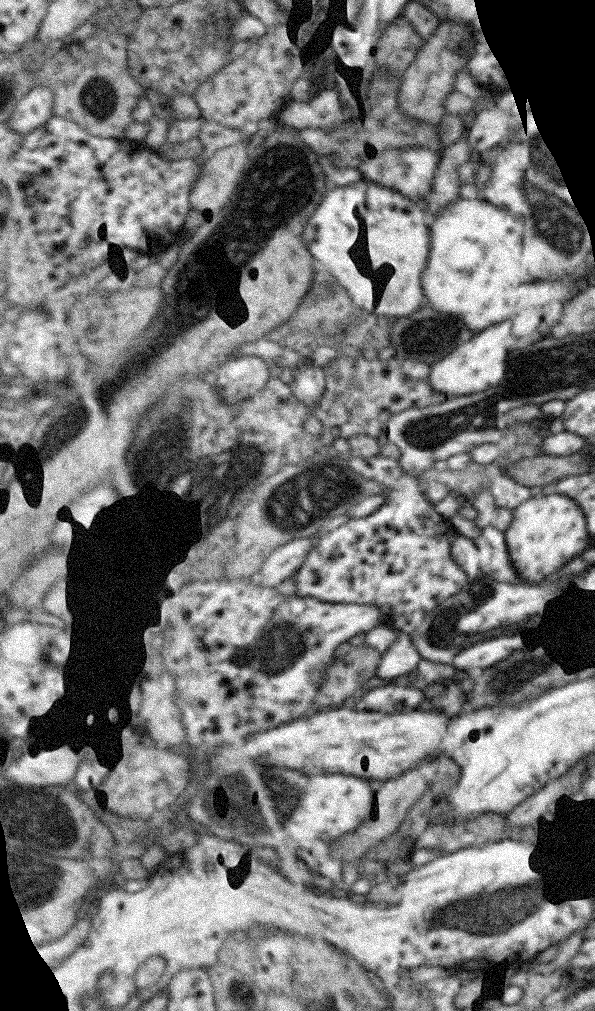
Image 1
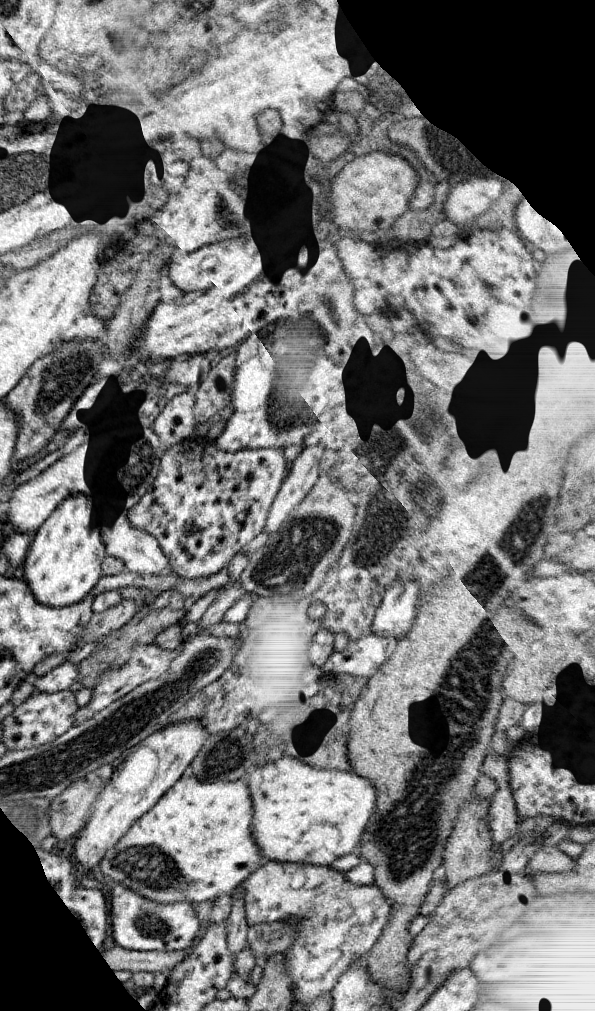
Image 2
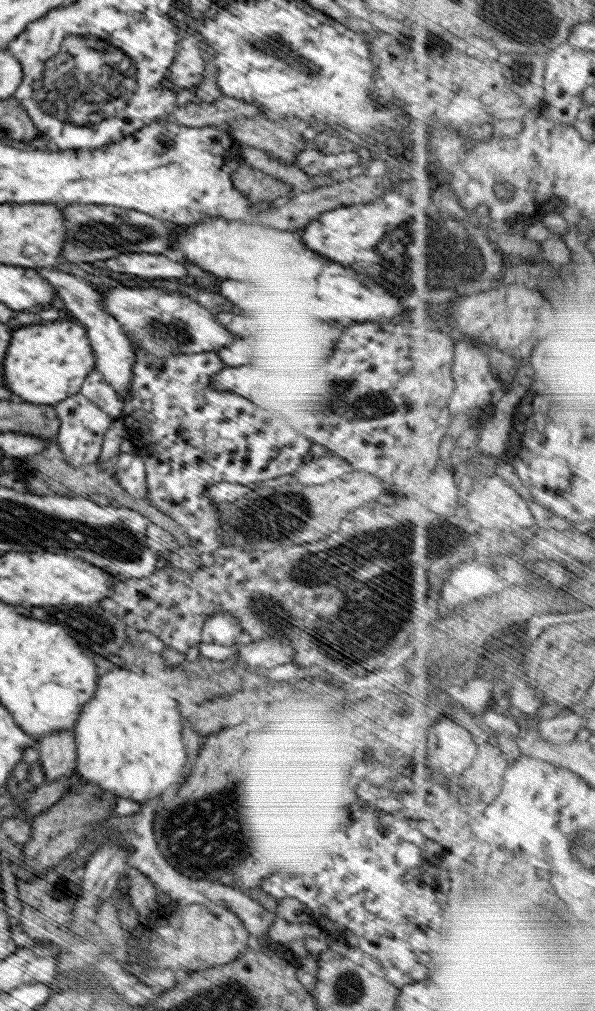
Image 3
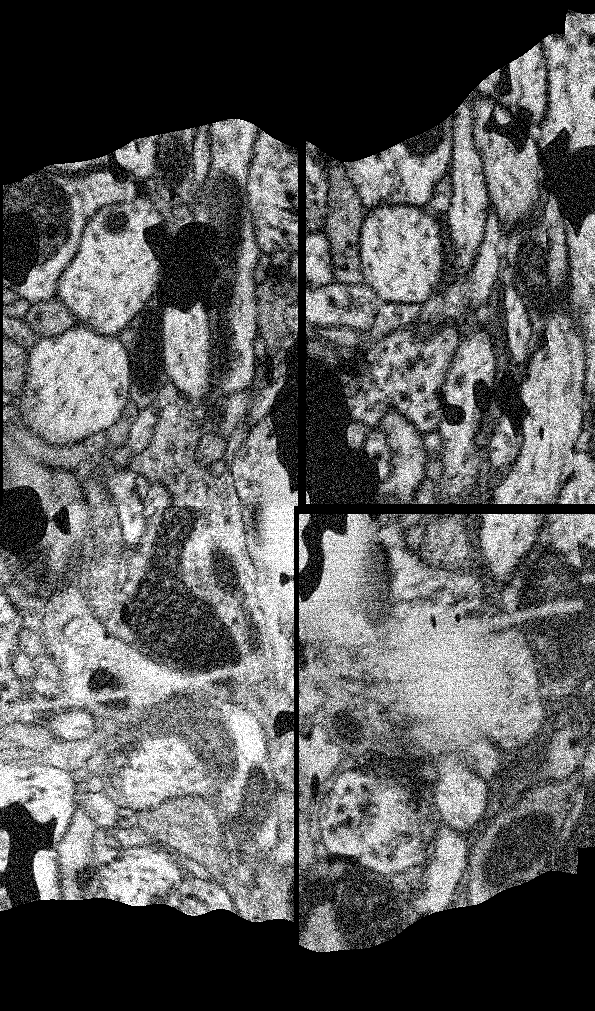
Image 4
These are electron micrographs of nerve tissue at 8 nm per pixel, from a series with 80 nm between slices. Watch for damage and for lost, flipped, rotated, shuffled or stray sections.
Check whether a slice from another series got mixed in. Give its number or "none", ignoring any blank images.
none

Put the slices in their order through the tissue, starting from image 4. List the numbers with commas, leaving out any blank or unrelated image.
4, 3, 1, 2

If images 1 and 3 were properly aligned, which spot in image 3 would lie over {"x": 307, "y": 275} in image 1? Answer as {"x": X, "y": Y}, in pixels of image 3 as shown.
{"x": 212, "y": 739}

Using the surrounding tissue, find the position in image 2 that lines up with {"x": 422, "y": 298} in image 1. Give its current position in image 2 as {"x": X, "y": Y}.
{"x": 238, "y": 786}

